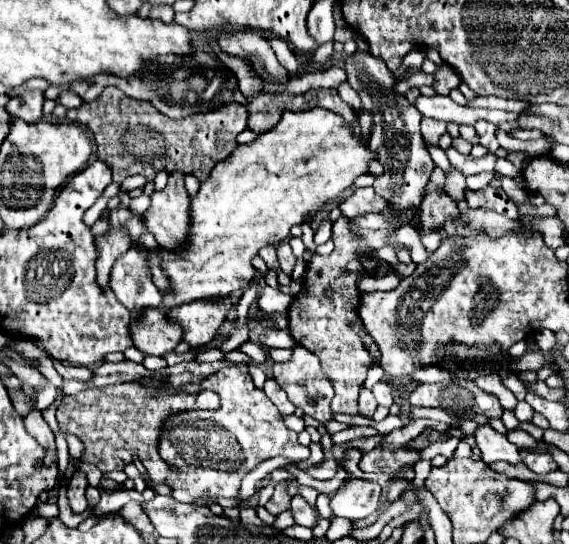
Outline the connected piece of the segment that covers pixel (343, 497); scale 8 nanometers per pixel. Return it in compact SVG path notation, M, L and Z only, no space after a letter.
M351 479L331 499L333 515L347 519L363 519L379 507L381 485L365 479Z

